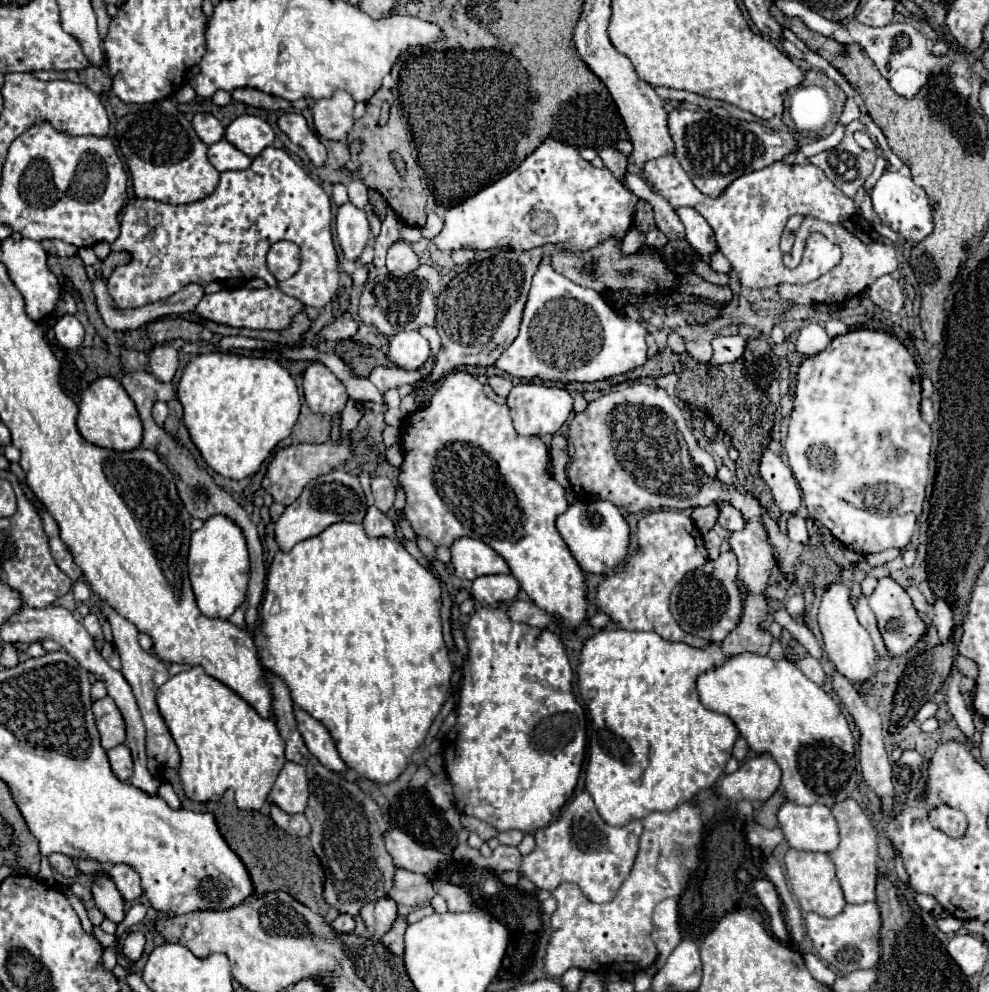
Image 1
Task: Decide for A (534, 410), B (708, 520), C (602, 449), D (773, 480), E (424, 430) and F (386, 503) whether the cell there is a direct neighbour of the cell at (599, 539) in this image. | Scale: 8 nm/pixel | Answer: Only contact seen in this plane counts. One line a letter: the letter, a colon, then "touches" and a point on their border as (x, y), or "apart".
A: apart
B: apart
C: touches (605, 500)
D: apart
E: touches (566, 543)
F: apart

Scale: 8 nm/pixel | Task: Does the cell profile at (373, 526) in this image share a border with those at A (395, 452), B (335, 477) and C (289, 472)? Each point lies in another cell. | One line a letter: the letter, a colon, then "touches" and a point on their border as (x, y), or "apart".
A: apart
B: touches (365, 514)
C: apart

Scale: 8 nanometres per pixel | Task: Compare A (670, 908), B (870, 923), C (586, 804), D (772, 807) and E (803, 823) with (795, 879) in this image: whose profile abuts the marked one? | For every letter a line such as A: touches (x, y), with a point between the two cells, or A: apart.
A: apart
B: touches (825, 915)
C: apart
D: apart
E: touches (808, 851)

